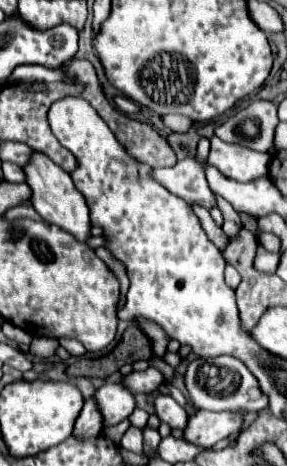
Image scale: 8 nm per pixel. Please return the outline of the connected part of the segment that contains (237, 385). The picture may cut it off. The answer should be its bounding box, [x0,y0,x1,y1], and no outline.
[185,356,269,412]

